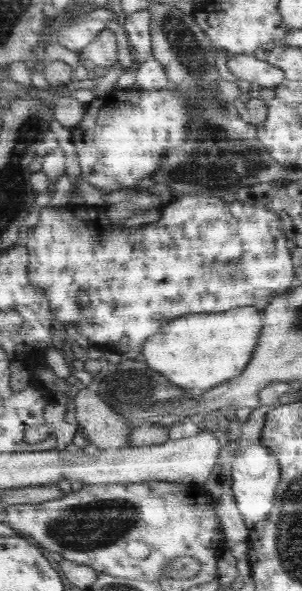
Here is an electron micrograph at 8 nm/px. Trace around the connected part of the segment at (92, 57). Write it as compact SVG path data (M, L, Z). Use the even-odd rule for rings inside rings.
M103 29L84 49L78 51L80 63L87 67L90 75L96 67L112 67L118 60L118 43L112 29Z

